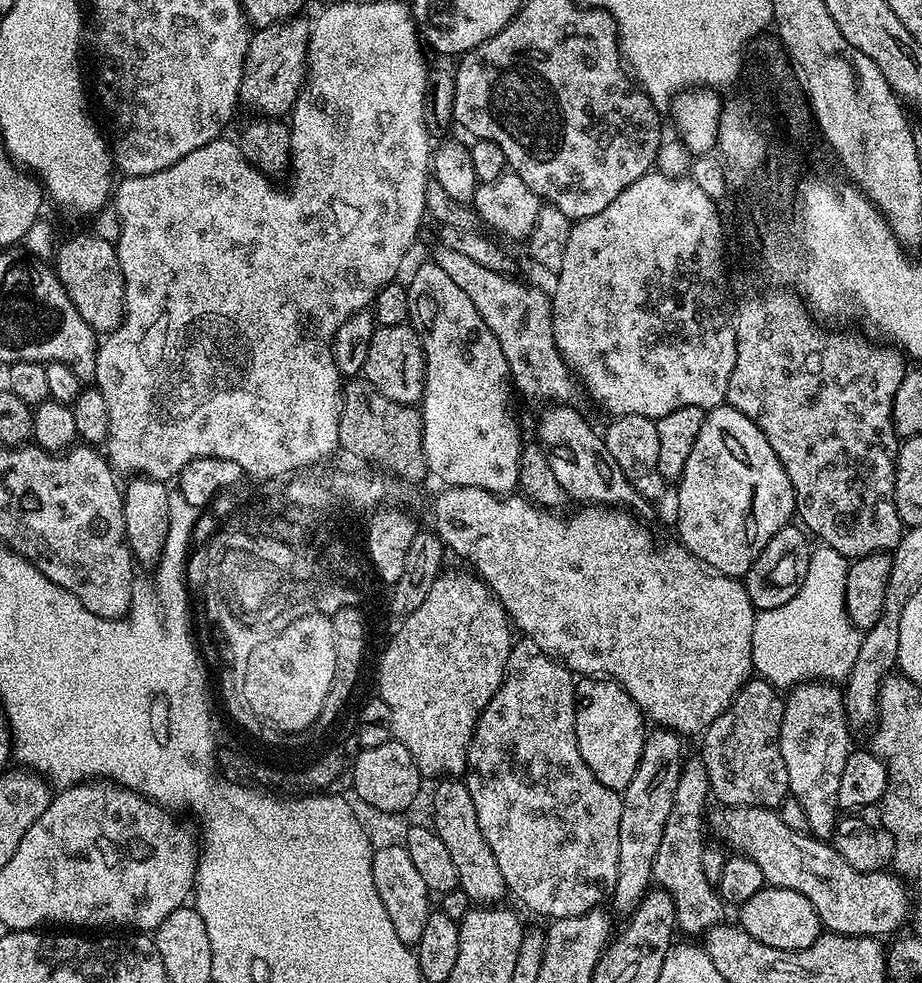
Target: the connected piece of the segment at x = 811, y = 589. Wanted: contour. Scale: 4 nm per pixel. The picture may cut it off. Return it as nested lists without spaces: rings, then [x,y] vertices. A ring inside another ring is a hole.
[[[827,546],[813,547],[810,566],[806,566],[806,578],[802,578],[798,594],[794,594],[786,606],[765,612],[757,611],[752,639],[752,667],[768,683],[775,684],[777,689],[788,690],[809,680],[847,681],[854,661],[858,659],[862,635],[861,629],[855,628],[850,622],[846,610],[846,574],[849,563],[849,557],[843,556],[838,550]]]

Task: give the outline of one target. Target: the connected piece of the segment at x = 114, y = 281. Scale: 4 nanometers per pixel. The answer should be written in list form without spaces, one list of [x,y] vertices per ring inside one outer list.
[[[97,234],[72,236],[54,253],[56,278],[70,294],[78,314],[100,334],[111,334],[124,321],[124,275],[113,241]]]

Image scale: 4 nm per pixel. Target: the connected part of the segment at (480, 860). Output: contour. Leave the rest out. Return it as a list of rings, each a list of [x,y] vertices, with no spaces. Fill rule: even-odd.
[[[444,778],[432,792],[431,827],[442,838],[442,843],[450,853],[450,858],[458,870],[460,879],[459,891],[468,895],[469,901],[476,906],[496,906],[503,896],[509,895],[506,878],[502,878],[502,870],[494,859],[494,850],[490,850],[490,842],[482,834],[482,826],[478,826],[478,814],[474,810],[474,798],[470,794],[467,783],[460,778]]]

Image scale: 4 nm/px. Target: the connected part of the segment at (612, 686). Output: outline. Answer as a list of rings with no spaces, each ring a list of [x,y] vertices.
[[[584,678],[576,685],[576,737],[578,750],[590,766],[594,778],[602,786],[623,793],[638,770],[646,735],[646,717],[630,698],[628,691],[615,680],[607,678]]]

